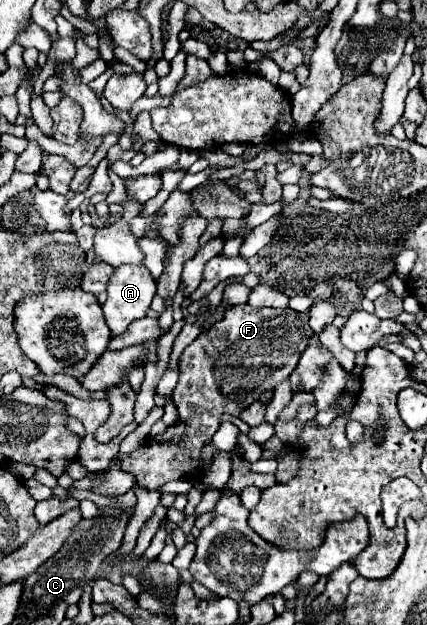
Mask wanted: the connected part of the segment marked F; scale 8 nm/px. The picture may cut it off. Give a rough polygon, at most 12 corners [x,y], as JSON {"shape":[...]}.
{"shape":[[233,305],[179,357],[179,423],[121,459],[153,491],[203,467],[223,413],[291,375],[313,331]]}

